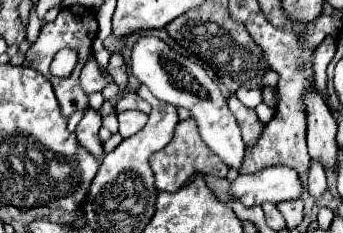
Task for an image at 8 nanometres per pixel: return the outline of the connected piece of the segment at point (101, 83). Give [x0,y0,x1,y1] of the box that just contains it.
[81,59,113,93]

